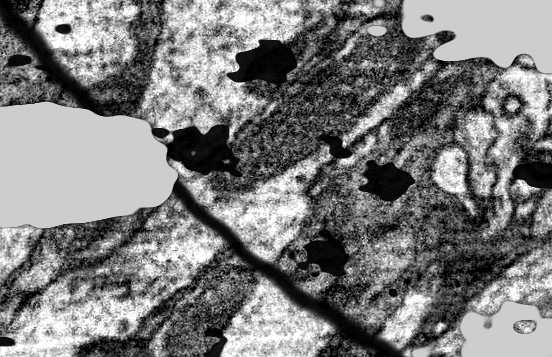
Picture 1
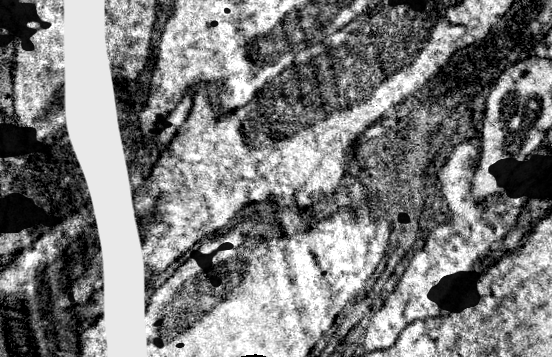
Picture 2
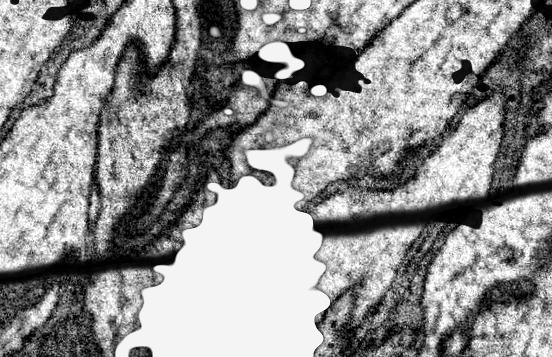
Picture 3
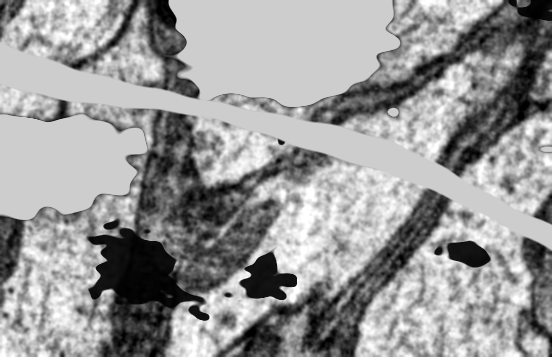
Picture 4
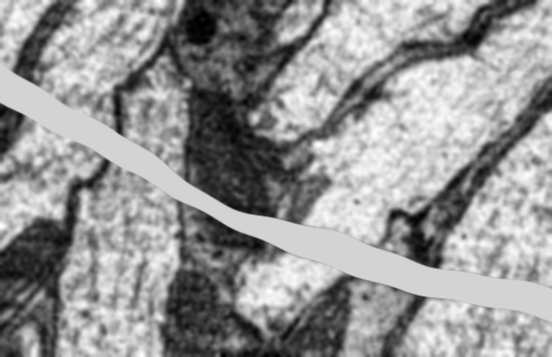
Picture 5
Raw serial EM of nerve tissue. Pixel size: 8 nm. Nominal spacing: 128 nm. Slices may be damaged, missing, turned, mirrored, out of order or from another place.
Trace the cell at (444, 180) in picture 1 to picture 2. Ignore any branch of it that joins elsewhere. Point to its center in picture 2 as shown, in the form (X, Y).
(451, 251)

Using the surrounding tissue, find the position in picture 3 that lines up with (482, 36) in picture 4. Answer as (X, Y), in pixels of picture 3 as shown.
(529, 35)

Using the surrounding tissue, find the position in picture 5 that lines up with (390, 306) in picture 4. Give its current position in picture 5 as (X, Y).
(448, 263)

